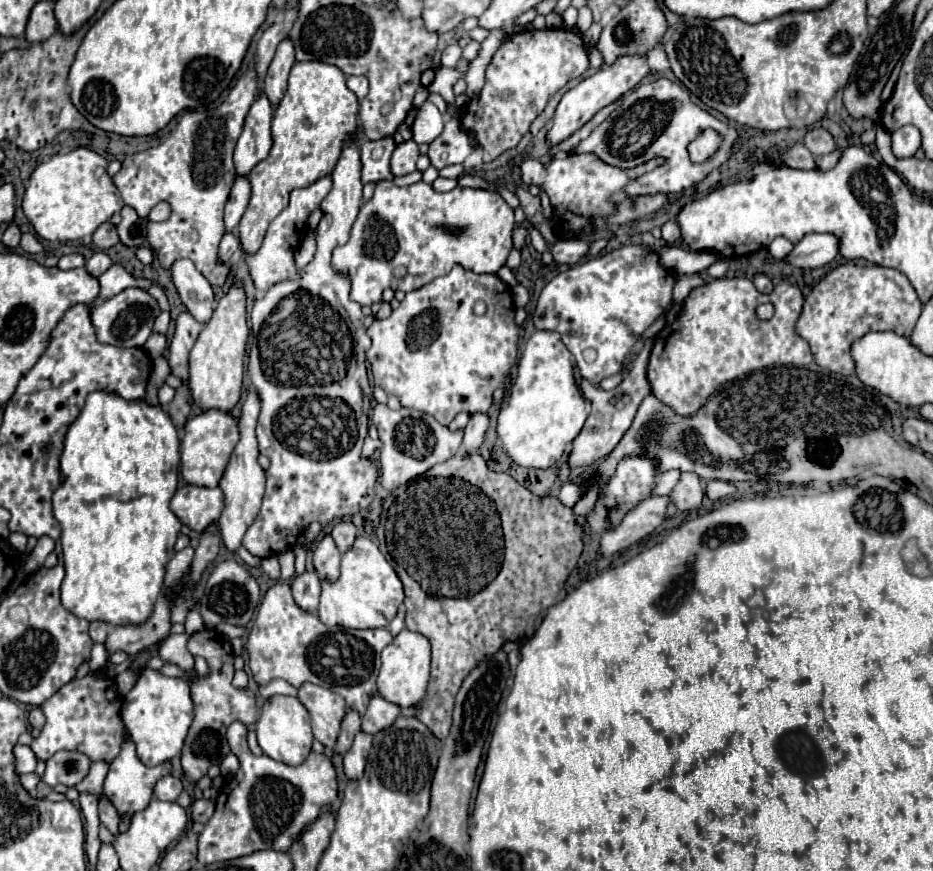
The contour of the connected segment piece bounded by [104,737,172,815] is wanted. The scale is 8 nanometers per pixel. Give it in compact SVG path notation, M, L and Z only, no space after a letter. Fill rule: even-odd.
M126 737L124 743L122 743L122 749L118 753L118 757L110 763L110 771L106 775L106 781L104 781L104 795L110 799L110 803L116 807L116 811L120 815L128 813L138 813L140 809L146 809L150 799L152 799L152 793L154 793L154 785L160 777L168 775L172 769L172 765L168 761L156 765L156 767L146 767L138 757L136 757L136 749L132 745L132 741Z

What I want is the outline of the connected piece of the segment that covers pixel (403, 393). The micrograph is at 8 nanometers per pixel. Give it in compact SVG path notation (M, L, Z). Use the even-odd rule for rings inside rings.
M454 265L448 275L436 277L428 285L406 293L400 307L392 311L386 319L376 319L368 329L372 345L366 359L372 365L374 385L384 389L388 395L396 395L402 407L420 409L448 425L458 413L486 413L492 403L492 393L502 387L510 387L512 367L518 357L518 325L514 321L514 303L510 287L490 273L476 275L462 265ZM484 301L486 313L476 315L474 303Z

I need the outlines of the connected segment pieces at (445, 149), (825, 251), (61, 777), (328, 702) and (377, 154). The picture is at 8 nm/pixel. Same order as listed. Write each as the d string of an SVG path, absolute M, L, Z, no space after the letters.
M450 119L444 125L444 131L440 137L436 137L430 143L428 149L428 157L434 169L444 169L446 165L454 165L454 163L464 163L464 159L472 153L472 145L468 141L468 133L462 127L462 123L458 119Z
M808 233L794 245L784 263L798 269L818 269L838 255L838 241L830 233Z
M58 751L46 761L46 773L42 781L50 787L56 783L74 787L88 775L90 763L92 761L88 759L88 755L80 751Z
M304 683L298 689L298 699L310 713L314 739L332 749L340 733L340 723L346 715L344 699L330 689L312 683Z
M384 137L380 141L366 141L360 145L360 161L362 161L362 183L376 183L382 179L392 179L390 173L390 155L394 151L392 137Z

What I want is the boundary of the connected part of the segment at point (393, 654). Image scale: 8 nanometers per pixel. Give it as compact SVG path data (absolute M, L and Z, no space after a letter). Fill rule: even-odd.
M404 629L390 645L382 649L382 667L378 675L378 695L398 707L414 707L426 693L430 679L430 643L420 633Z

